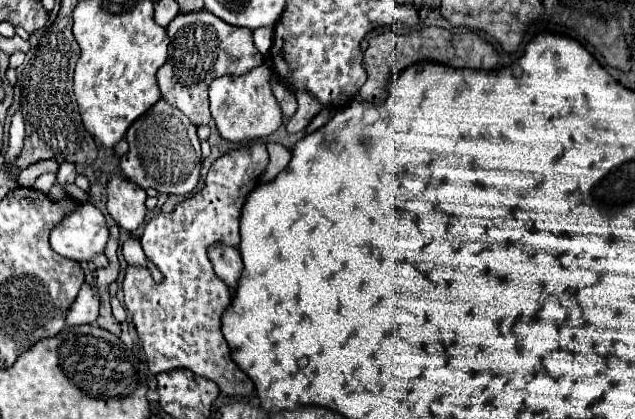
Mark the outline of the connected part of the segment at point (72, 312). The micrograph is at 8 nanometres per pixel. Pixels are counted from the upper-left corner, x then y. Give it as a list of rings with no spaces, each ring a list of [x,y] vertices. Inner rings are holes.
[[[83,284],[77,300],[67,310],[67,326],[91,324],[99,314],[99,296],[93,294],[89,284]]]

